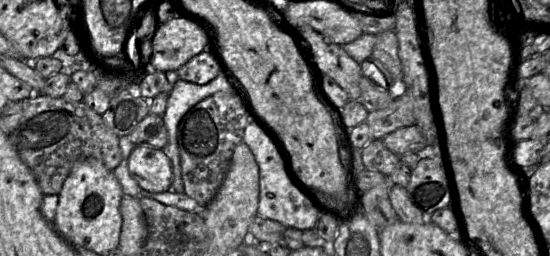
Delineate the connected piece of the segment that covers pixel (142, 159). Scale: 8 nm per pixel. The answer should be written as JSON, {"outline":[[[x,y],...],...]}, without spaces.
{"outline":[[[135,146],[128,158],[130,176],[145,191],[166,192],[173,183],[173,169],[165,150],[152,146]]]}

